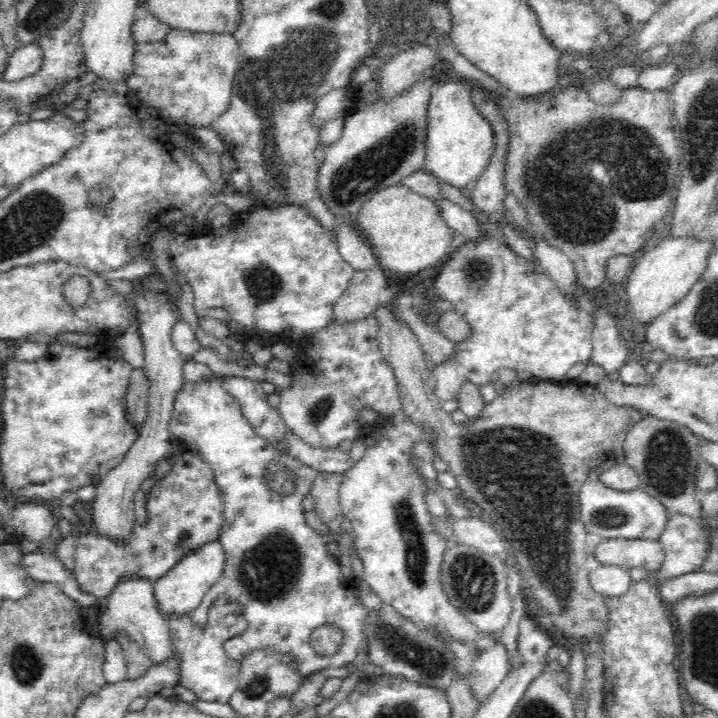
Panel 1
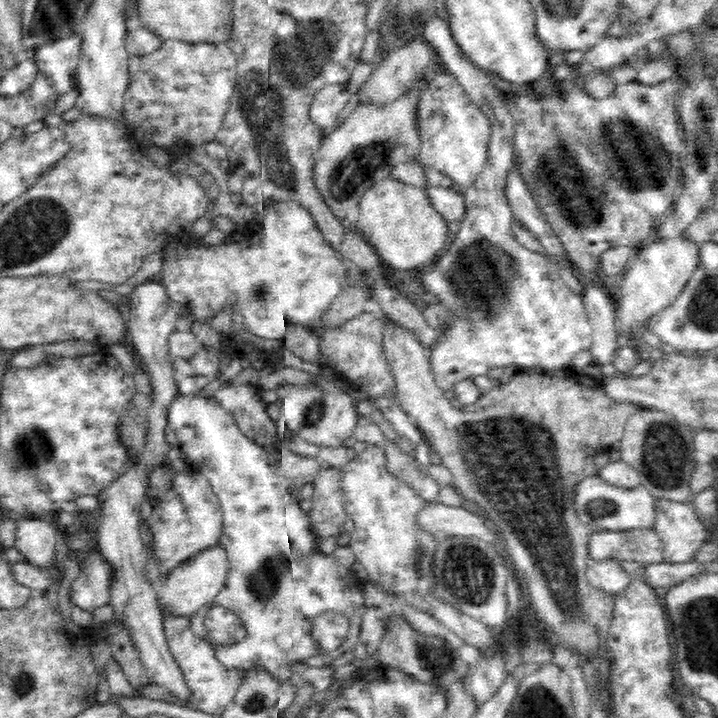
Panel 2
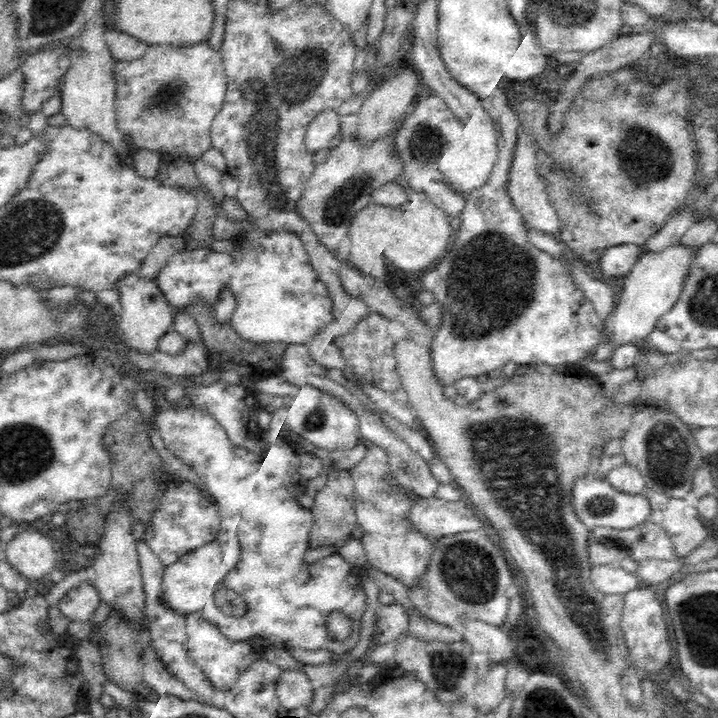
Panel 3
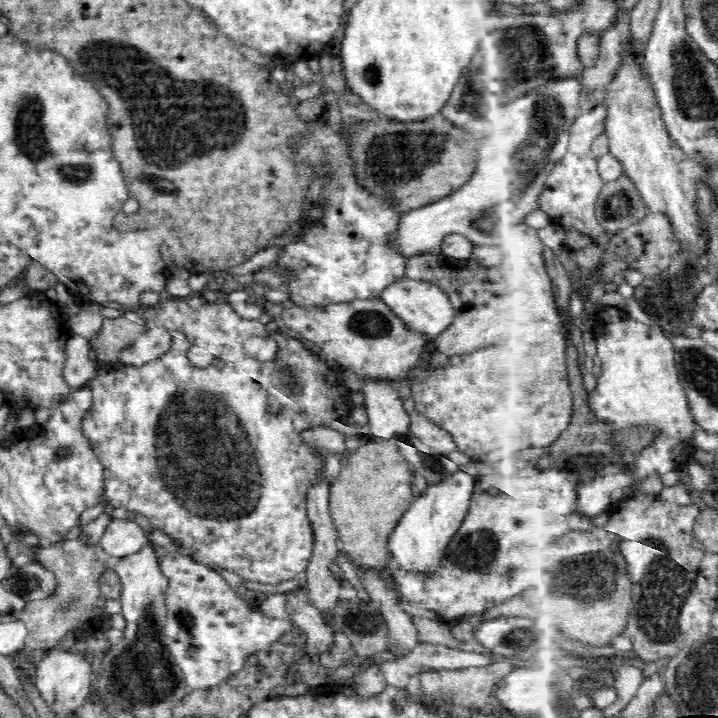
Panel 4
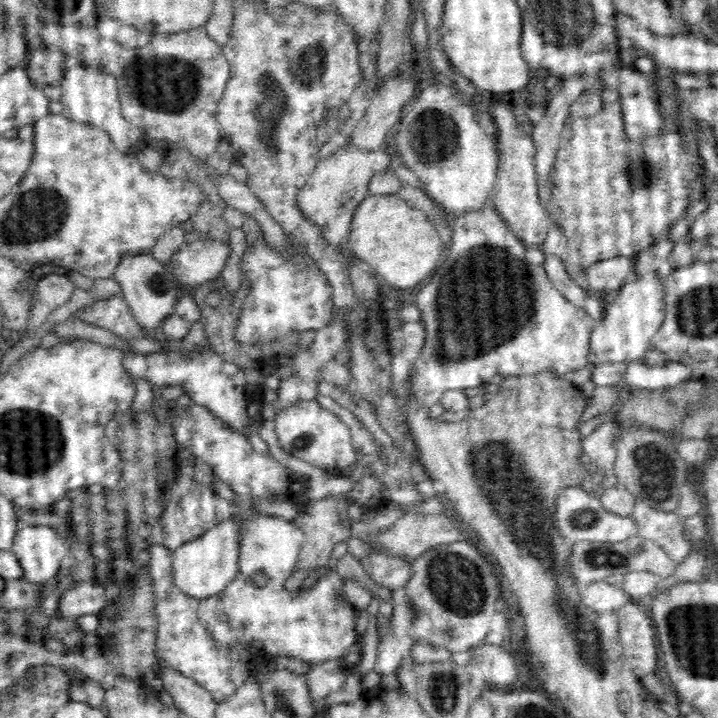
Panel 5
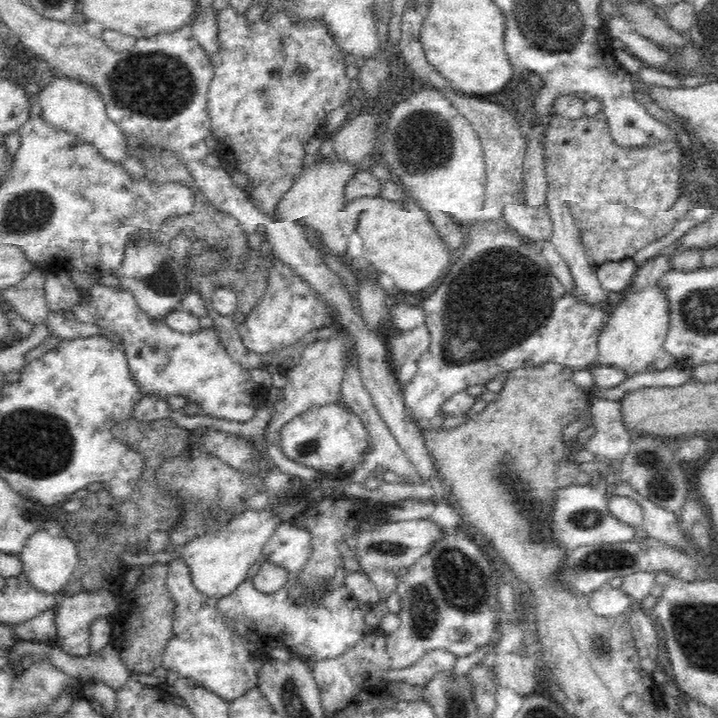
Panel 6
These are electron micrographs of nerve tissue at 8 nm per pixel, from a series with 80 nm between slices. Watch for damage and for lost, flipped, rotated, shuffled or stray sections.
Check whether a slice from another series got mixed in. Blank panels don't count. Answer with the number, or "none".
4

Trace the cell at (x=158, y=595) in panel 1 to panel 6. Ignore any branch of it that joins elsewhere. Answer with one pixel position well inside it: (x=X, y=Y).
(x=219, y=563)

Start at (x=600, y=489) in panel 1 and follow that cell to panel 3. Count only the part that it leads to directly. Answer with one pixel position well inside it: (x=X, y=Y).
(x=597, y=503)

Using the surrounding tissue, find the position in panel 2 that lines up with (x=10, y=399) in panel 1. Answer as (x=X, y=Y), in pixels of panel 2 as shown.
(x=10, y=409)

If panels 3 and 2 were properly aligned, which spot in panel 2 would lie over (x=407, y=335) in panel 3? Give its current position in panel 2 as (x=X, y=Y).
(x=400, y=338)

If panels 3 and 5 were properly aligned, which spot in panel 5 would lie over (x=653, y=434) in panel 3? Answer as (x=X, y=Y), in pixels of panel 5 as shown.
(x=646, y=447)

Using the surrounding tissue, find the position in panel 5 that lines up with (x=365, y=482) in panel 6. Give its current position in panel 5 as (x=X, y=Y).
(x=355, y=482)

